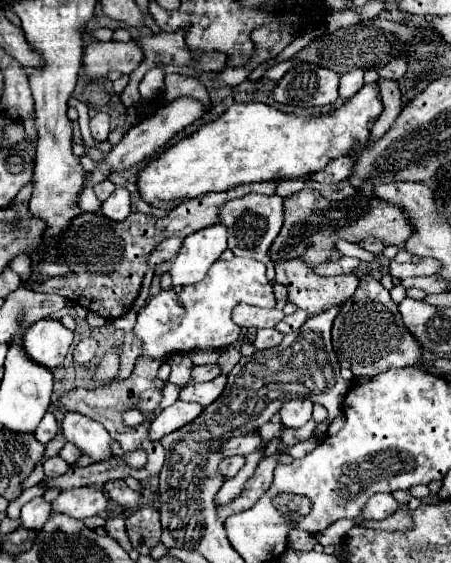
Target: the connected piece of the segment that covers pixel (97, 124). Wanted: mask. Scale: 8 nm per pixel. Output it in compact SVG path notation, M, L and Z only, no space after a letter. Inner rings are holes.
M96 113L92 119L90 119L90 131L92 131L92 137L96 141L106 141L108 139L108 133L110 133L110 115L108 113Z

